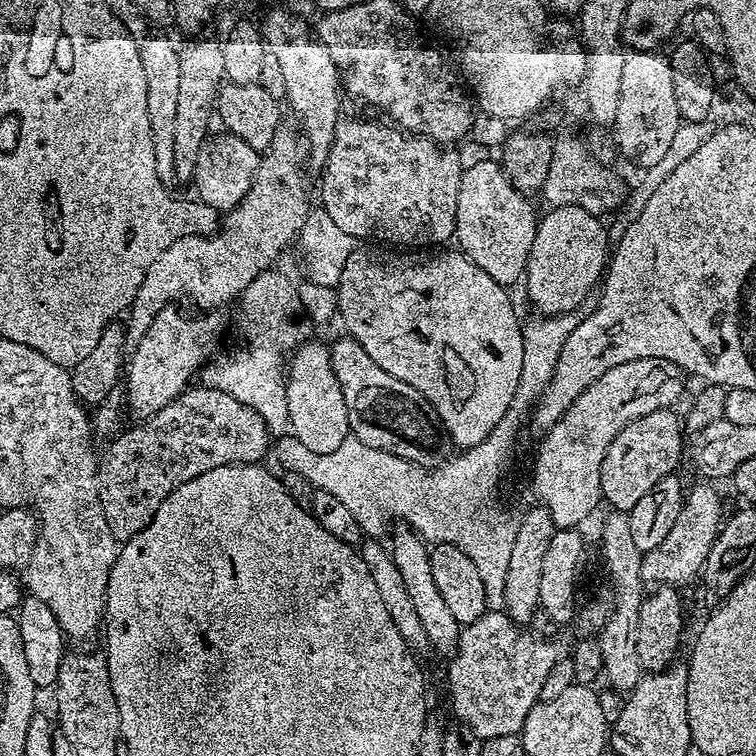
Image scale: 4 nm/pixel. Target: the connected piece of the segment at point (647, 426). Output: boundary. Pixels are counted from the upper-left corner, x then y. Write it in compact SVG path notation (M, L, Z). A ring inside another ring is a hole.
M658 408L650 414L629 422L616 435L614 442L610 442L600 466L600 495L603 503L609 504L607 506L609 509L628 513L645 494L650 494L650 490L658 486L658 482L662 482L677 471L675 468L680 464L680 455L683 452L685 455L686 444L684 448L685 433L682 431L681 417L679 415L676 417L674 413L672 408Z

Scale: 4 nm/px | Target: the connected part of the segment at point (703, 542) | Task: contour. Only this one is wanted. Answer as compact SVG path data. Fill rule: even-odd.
M699 482L687 493L684 508L678 514L678 522L674 522L670 534L662 541L662 546L644 553L642 574L645 581L653 585L671 584L680 586L683 580L688 580L699 573L704 565L706 554L710 554L710 546L714 542L716 533L720 531L722 515L720 516L720 496L715 492L713 485L708 482Z

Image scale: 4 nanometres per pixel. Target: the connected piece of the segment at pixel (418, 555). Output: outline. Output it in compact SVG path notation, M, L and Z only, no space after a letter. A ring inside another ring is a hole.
M400 526L400 529L392 536L390 551L394 566L398 566L406 591L410 594L410 599L414 601L414 610L418 613L418 619L422 621L422 627L426 630L426 638L430 642L432 652L435 655L444 656L443 658L450 658L458 650L462 626L454 618L454 614L450 614L450 609L446 607L442 594L438 594L438 586L434 586L434 574L430 570L429 545L421 540L411 528Z

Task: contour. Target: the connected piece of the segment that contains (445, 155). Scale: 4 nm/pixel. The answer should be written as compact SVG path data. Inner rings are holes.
M341 119L336 126L336 137L328 161L322 169L324 178L320 184L320 204L340 230L362 242L371 241L368 239L373 236L376 239L373 241L388 246L403 246L408 250L428 250L433 246L447 245L444 243L456 235L461 174L457 153L435 144L433 140L411 135L388 124Z

